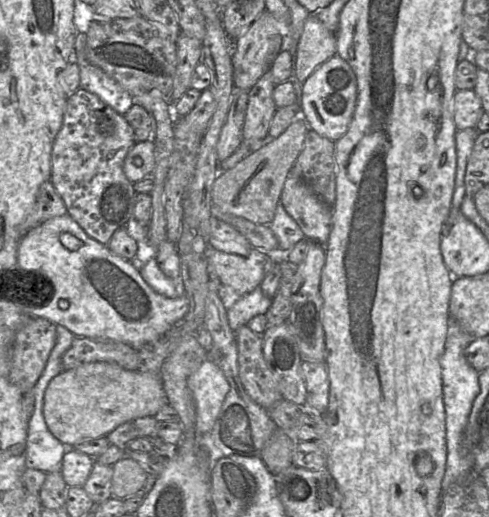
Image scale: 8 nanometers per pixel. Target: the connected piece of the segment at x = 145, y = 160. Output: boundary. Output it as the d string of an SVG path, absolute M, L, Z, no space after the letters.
M153 141L138 142L129 150L123 163L123 171L131 183L150 176L155 167Z

